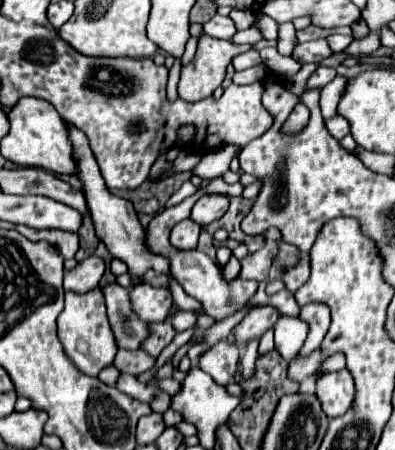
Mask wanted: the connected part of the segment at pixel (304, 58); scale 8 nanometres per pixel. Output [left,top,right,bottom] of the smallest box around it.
[292,40,334,64]

